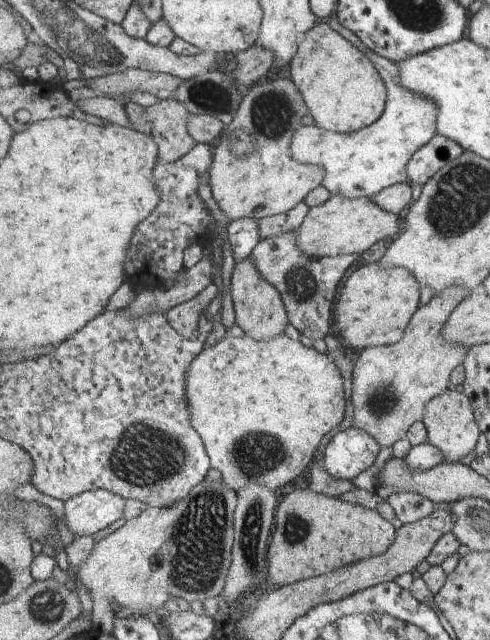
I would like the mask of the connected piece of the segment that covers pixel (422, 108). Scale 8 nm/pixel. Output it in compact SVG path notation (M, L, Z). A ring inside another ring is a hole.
M371 56L372 62L382 75L387 84L389 97L387 98L387 107L381 119L373 126L363 128L361 131L338 134L337 132L322 131L320 127L304 127L294 135L293 143L290 145L293 159L304 165L318 165L326 171L326 178L322 181L324 186L333 196L343 195L348 199L356 198L374 198L378 193L388 189L388 187L408 182L408 163L414 158L422 148L424 148L435 136L437 136L437 120L439 111L437 105L428 101L426 98L418 99L414 93L401 86L401 72L399 65L383 56Z

